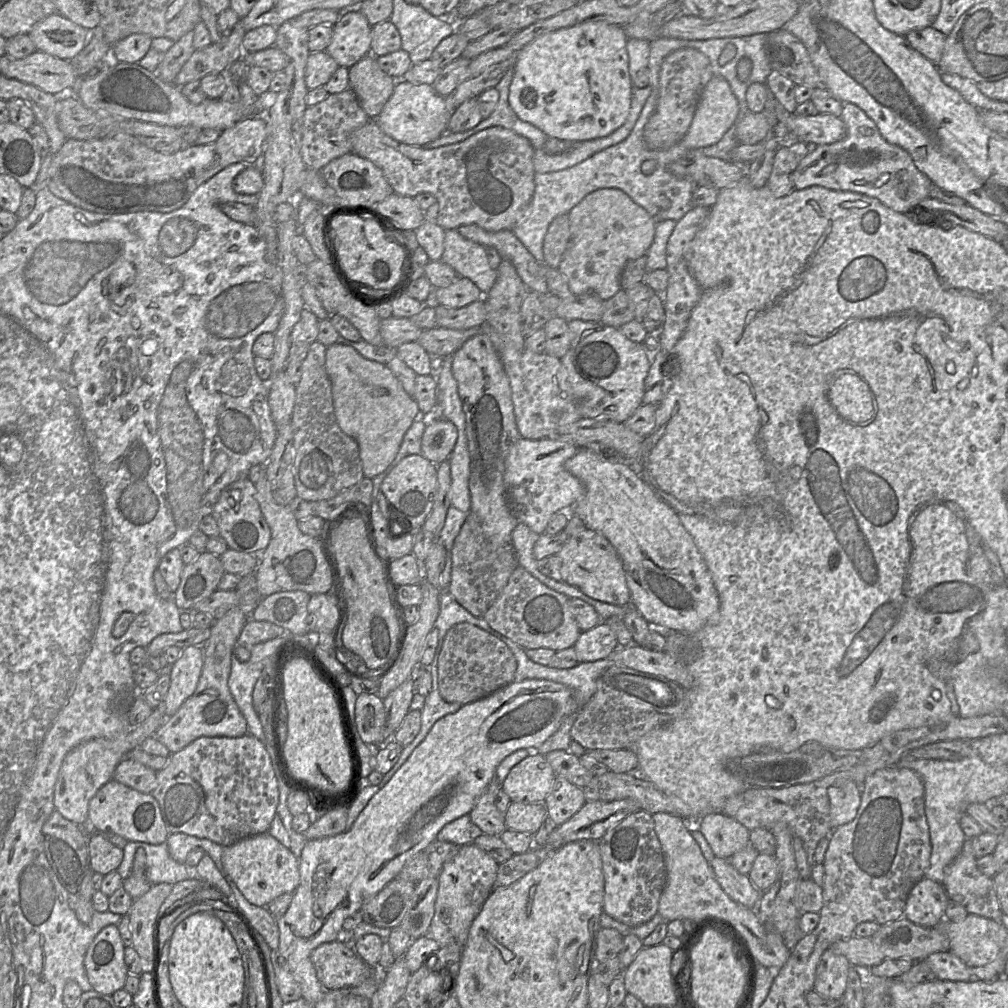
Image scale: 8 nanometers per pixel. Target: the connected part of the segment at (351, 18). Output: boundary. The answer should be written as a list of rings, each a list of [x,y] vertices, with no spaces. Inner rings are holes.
[[[358,8],[340,11],[340,17],[333,24],[333,36],[325,51],[341,67],[350,68],[371,52],[372,26]]]

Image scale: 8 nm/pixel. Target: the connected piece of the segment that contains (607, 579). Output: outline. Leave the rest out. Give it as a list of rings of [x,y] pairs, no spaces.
[[[585,529],[569,539],[557,555],[562,560],[562,579],[585,595],[608,604],[628,606],[631,594],[627,586],[622,560],[609,540],[600,532]]]

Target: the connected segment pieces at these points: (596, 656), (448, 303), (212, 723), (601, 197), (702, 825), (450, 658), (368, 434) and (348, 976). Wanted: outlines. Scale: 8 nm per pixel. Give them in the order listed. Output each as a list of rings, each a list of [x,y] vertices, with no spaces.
[[[603,621],[594,628],[581,632],[573,645],[580,663],[610,658],[618,647],[615,633]]]
[[[461,276],[448,287],[434,288],[434,299],[447,308],[462,308],[482,299],[483,296],[470,279]]]
[[[233,608],[212,623],[210,636],[201,645],[203,667],[194,693],[184,701],[175,714],[167,717],[152,735],[171,753],[180,751],[200,737],[240,737],[248,733],[246,719],[228,687],[231,656],[247,620],[247,614],[239,608]]]
[[[617,188],[598,189],[588,194],[569,211],[568,216],[571,236],[558,270],[567,279],[575,296],[594,294],[607,301],[622,289],[621,275],[626,264],[646,255],[654,239],[655,220],[625,192]]]
[[[721,812],[707,814],[697,821],[697,827],[709,843],[713,853],[730,859],[750,844],[750,831],[735,818]]]
[[[458,623],[447,631],[438,660],[438,687],[447,702],[465,705],[481,699],[514,681],[517,660],[508,646],[490,633],[469,623]]]
[[[338,343],[328,346],[325,365],[331,381],[337,424],[343,433],[357,442],[363,475],[373,479],[393,462],[406,431],[414,420],[421,416],[418,404],[413,397],[405,392],[400,381],[387,365],[366,359],[353,347]]]
[[[344,939],[319,945],[311,952],[310,959],[325,990],[359,986],[377,971],[364,962]]]

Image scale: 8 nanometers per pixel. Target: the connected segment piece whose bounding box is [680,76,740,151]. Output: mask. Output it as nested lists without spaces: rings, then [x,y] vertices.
[[[713,76],[700,95],[691,125],[680,141],[686,150],[718,143],[740,119],[738,100],[729,83]]]

